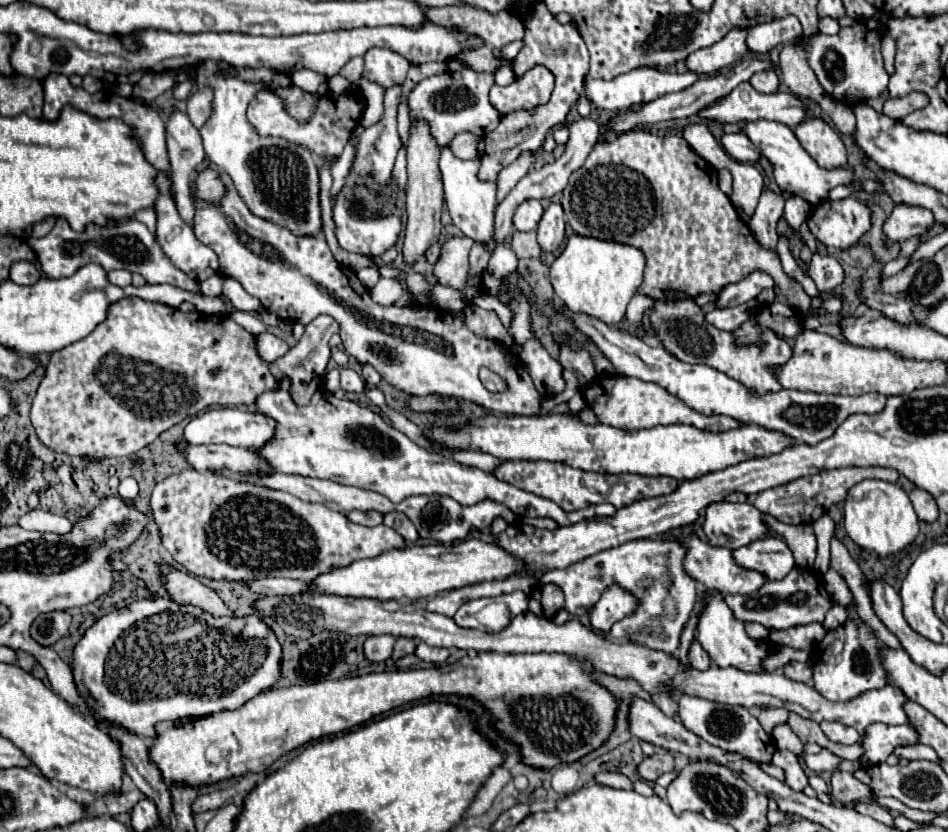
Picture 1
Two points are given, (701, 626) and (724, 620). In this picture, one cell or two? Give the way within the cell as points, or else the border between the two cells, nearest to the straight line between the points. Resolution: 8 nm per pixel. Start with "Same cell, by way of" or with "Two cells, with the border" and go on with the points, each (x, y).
Same cell, by way of (713, 626)

